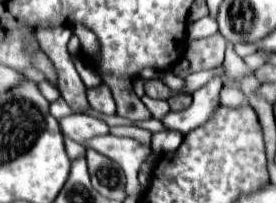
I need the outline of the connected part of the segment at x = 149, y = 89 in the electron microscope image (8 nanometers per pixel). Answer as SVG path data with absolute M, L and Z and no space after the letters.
M147 79L145 81L145 95L153 97L153 99L169 99L171 95L175 95L175 91L171 91L161 79Z

